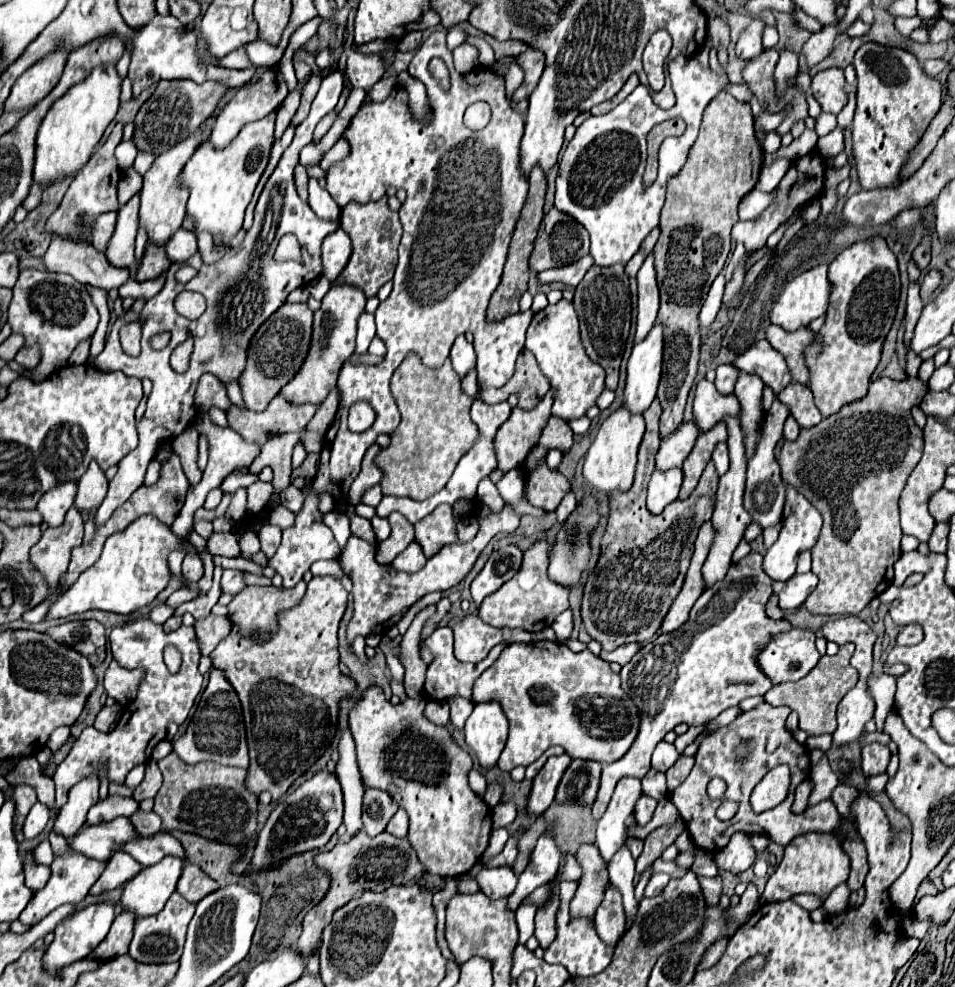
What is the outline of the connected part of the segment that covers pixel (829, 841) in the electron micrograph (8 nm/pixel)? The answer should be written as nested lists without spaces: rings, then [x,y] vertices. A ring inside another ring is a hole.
[[[830,832],[822,834],[802,834],[794,838],[786,850],[782,862],[776,866],[776,870],[768,876],[764,894],[760,896],[760,904],[774,904],[790,900],[796,894],[816,894],[822,900],[842,882],[848,880],[850,874],[850,858],[844,854],[840,842]]]

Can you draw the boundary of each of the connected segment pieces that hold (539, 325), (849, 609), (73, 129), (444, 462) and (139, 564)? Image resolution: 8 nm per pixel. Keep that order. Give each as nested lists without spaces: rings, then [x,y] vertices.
[[[560,300],[558,304],[546,306],[542,312],[538,312],[528,326],[526,348],[536,356],[540,370],[550,380],[552,388],[556,388],[552,414],[562,420],[574,420],[584,416],[604,390],[604,372],[586,356],[582,348],[574,306],[566,300]]]
[[[878,378],[870,384],[866,398],[844,406],[838,414],[814,428],[800,430],[796,442],[784,442],[778,456],[784,482],[802,492],[824,518],[818,542],[812,548],[812,572],[818,576],[818,586],[804,602],[809,612],[826,616],[856,615],[892,584],[894,564],[902,556],[898,498],[914,464],[922,456],[922,430],[912,420],[910,408],[918,406],[924,394],[926,384],[918,378],[902,382]]]
[[[116,64],[94,66],[86,80],[68,88],[44,116],[38,138],[36,138],[36,164],[34,164],[34,182],[44,186],[60,180],[62,176],[80,172],[80,168],[90,160],[94,146],[100,142],[104,130],[114,120],[118,112],[122,78],[116,72]]]
[[[412,354],[394,372],[390,388],[400,408],[402,422],[390,436],[390,446],[382,448],[374,458],[374,464],[384,474],[380,482],[382,494],[424,500],[450,480],[458,460],[478,438],[478,428],[468,414],[474,400],[462,392],[460,378],[452,368],[450,358],[442,368],[426,368],[416,354]]]
[[[142,516],[134,520],[126,530],[112,534],[102,550],[102,556],[94,566],[84,570],[76,584],[50,604],[46,620],[66,618],[70,614],[80,614],[86,610],[104,610],[116,614],[130,614],[148,606],[158,592],[162,592],[170,580],[170,570],[166,558],[174,550],[186,550],[196,554],[192,544],[180,542],[170,528],[158,522],[154,516]]]

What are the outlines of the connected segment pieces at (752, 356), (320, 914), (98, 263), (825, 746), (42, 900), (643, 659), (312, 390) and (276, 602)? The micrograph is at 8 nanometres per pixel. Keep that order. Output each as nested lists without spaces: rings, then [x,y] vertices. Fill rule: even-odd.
[[[766,340],[754,342],[754,346],[750,346],[742,356],[738,356],[732,366],[740,372],[760,376],[764,386],[772,388],[774,394],[784,390],[792,380],[786,360],[782,360],[782,356],[778,356],[778,352]]]
[[[358,832],[350,842],[340,842],[330,852],[318,854],[316,864],[332,876],[332,884],[330,884],[326,898],[316,908],[312,908],[304,918],[304,930],[296,942],[298,952],[304,958],[310,958],[312,950],[322,942],[322,930],[326,924],[330,924],[332,914],[338,908],[342,908],[350,900],[362,896],[362,892],[366,892],[366,890],[376,892],[376,890],[386,890],[392,884],[396,884],[396,886],[408,884],[426,872],[426,868],[418,860],[418,856],[414,856],[410,842],[406,838],[394,838],[388,832],[382,832],[374,838],[370,838],[366,832]]]
[[[60,236],[52,238],[42,260],[48,270],[70,274],[80,284],[90,284],[102,290],[120,288],[130,278],[126,268],[110,266],[106,256],[90,244],[74,244],[74,240],[62,240]]]
[[[823,734],[820,736],[809,736],[806,740],[806,747],[809,749],[821,749],[826,752],[832,746],[832,736]]]
[[[50,830],[48,840],[50,840],[54,852],[58,854],[56,860],[54,860],[52,866],[50,866],[52,876],[50,876],[48,884],[46,884],[40,892],[34,894],[34,898],[30,900],[30,904],[28,904],[28,906],[24,908],[24,912],[18,916],[18,920],[20,920],[22,924],[34,924],[34,922],[42,920],[44,916],[48,916],[52,910],[56,910],[56,908],[62,906],[62,904],[78,904],[78,902],[82,902],[82,900],[86,898],[88,890],[92,888],[92,884],[94,884],[94,882],[98,880],[98,876],[104,872],[106,862],[108,862],[108,860],[90,860],[90,858],[86,858],[86,856],[72,854],[70,848],[68,848],[68,840],[66,840],[64,836],[60,836],[60,834],[56,834],[54,830]]]
[[[750,552],[746,558],[742,558],[738,564],[734,564],[734,568],[728,570],[724,580],[710,586],[702,594],[702,598],[698,598],[688,620],[678,630],[668,632],[668,634],[660,634],[652,644],[650,642],[644,644],[638,650],[638,654],[634,654],[634,658],[622,668],[622,690],[626,690],[630,694],[630,698],[634,700],[634,704],[638,706],[642,724],[640,724],[640,734],[638,734],[636,742],[632,744],[632,748],[620,760],[602,768],[602,780],[600,780],[598,796],[592,804],[592,818],[594,820],[598,820],[604,814],[608,800],[610,800],[610,794],[614,792],[614,786],[620,778],[624,778],[624,776],[644,778],[646,776],[646,772],[650,770],[650,756],[652,756],[656,744],[666,736],[666,732],[674,730],[676,724],[686,722],[692,726],[692,724],[702,724],[702,722],[714,720],[720,712],[724,712],[730,706],[736,706],[740,700],[744,700],[748,696],[764,696],[770,690],[772,684],[760,672],[760,668],[756,664],[756,654],[772,636],[792,628],[792,624],[788,620],[776,622],[776,620],[766,618],[764,608],[766,608],[768,598],[772,596],[770,586],[772,586],[772,580],[762,570],[760,554]],[[724,592],[728,592],[726,600],[722,598]]]
[[[338,282],[330,288],[324,296],[320,310],[314,314],[314,332],[312,332],[312,346],[308,352],[306,362],[302,364],[296,378],[280,390],[280,394],[294,402],[294,404],[322,404],[328,392],[336,386],[338,372],[342,364],[354,354],[356,348],[356,324],[358,316],[364,312],[366,296],[358,286],[350,286],[346,282]]]
[[[298,582],[294,588],[282,590],[276,586],[246,586],[228,604],[228,618],[240,626],[242,632],[260,630],[264,634],[274,632],[276,614],[280,610],[294,608],[306,592],[306,582]]]

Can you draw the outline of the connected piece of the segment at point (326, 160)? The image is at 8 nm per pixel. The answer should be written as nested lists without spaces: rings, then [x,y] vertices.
[[[340,138],[335,145],[324,155],[323,159],[319,163],[319,166],[327,171],[336,159],[342,160],[348,155],[350,147],[348,142],[343,138]]]

